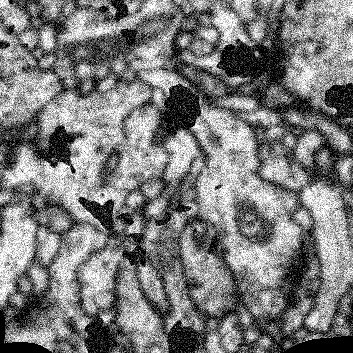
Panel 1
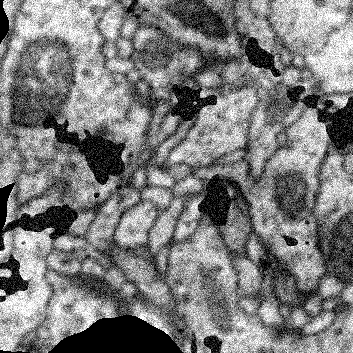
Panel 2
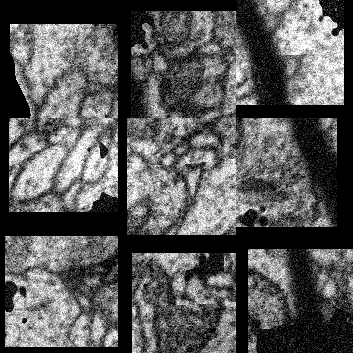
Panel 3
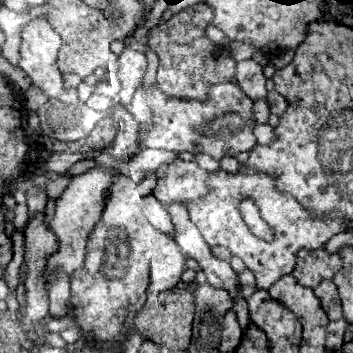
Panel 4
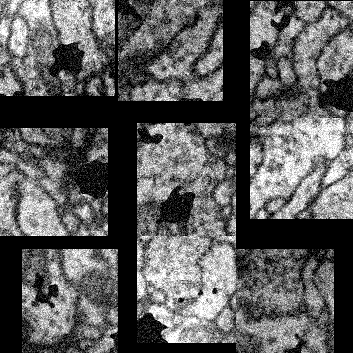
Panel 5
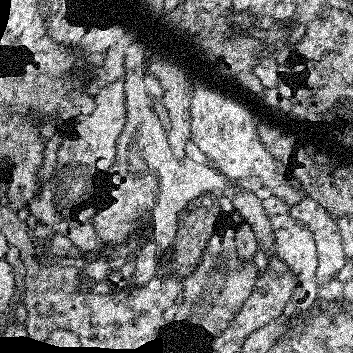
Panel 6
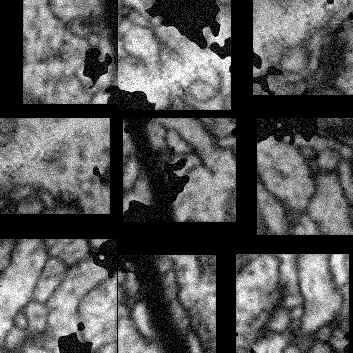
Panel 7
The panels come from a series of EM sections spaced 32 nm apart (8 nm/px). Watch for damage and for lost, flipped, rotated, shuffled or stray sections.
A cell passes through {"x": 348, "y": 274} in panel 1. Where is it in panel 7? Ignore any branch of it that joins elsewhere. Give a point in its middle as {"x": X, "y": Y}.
{"x": 328, "y": 206}

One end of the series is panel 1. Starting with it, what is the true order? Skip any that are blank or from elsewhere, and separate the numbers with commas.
1, 7, 4, 5, 6, 3, 2

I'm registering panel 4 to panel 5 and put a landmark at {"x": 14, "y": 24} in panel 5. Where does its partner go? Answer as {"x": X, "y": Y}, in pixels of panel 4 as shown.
{"x": 235, "y": 315}

